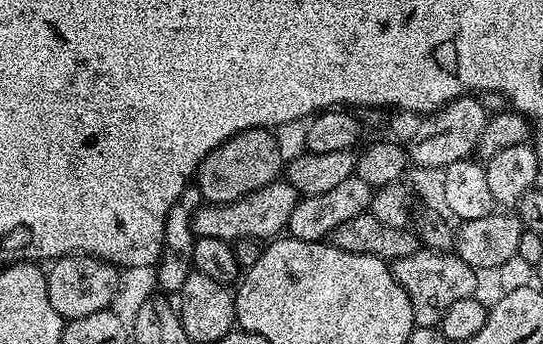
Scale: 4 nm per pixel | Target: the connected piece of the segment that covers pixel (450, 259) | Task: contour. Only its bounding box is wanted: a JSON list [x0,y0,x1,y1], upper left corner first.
[391,248,476,327]

